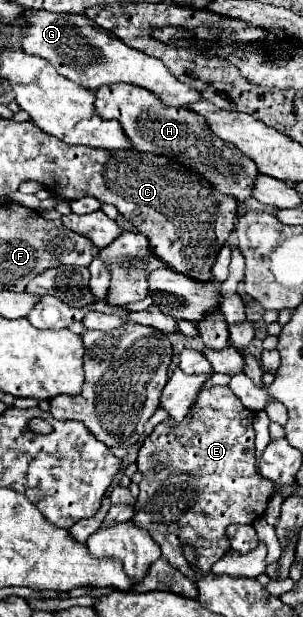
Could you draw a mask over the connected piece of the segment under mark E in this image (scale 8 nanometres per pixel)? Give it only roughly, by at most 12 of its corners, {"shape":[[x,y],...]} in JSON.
{"shape":[[228,387],[158,423],[132,523],[182,575],[230,551],[274,491]]}

